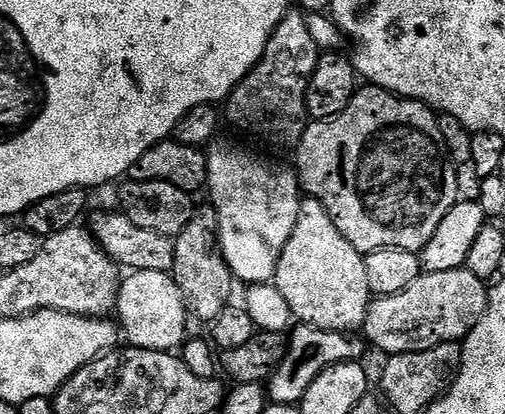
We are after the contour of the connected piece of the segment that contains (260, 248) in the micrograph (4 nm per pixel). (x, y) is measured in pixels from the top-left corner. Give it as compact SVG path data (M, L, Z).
M214 151L208 155L209 202L218 212L218 236L235 280L257 285L273 280L284 245L294 232L300 206L297 174L286 167L265 163L242 151Z

